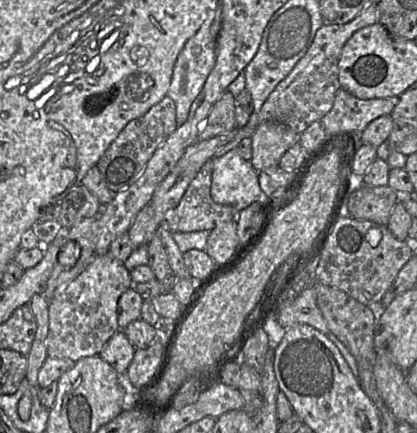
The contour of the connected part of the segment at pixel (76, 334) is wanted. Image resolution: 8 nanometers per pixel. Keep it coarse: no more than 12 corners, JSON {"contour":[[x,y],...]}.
{"contour":[[109,253],[49,300],[47,355],[98,356],[119,331],[118,300],[169,292],[133,283]]}

